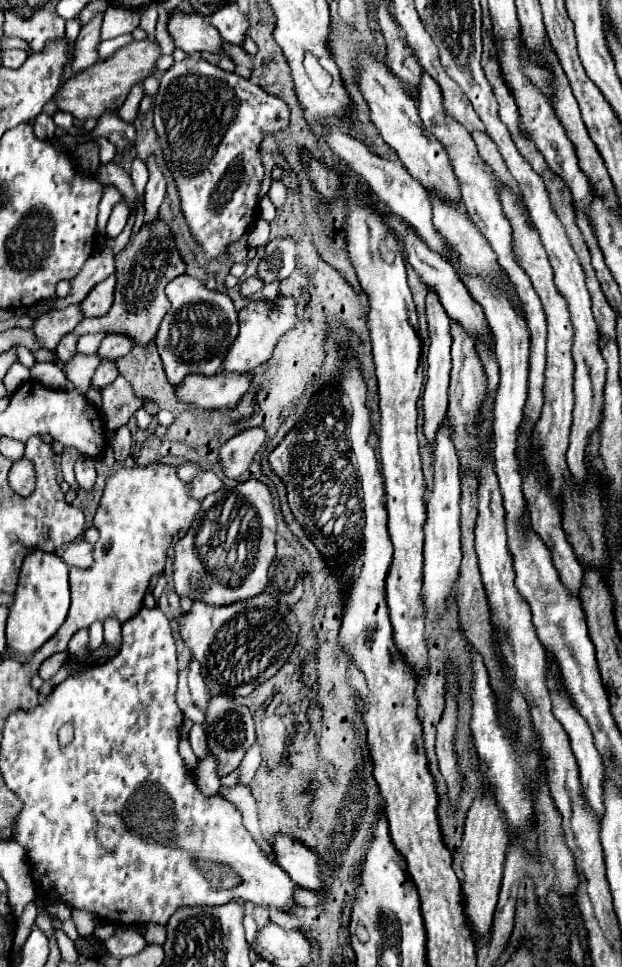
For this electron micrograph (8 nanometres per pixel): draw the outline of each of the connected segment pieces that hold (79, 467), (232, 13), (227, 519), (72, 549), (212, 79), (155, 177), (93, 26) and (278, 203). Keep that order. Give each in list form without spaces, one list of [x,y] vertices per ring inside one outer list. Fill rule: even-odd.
[[[80,455],[76,465],[74,465],[74,471],[76,471],[76,481],[82,489],[90,489],[94,485],[94,479],[96,479],[94,459],[88,459],[86,455]]]
[[[226,3],[218,7],[210,17],[210,25],[218,29],[224,41],[232,45],[244,45],[244,39],[248,35],[248,17],[238,9],[236,3]]]
[[[244,481],[234,489],[220,489],[208,495],[202,501],[202,509],[192,521],[184,539],[174,545],[174,587],[176,593],[188,595],[192,601],[202,601],[208,605],[230,605],[234,601],[244,601],[260,595],[268,585],[268,569],[276,555],[276,519],[272,511],[272,495],[270,489],[262,481]],[[248,511],[248,561],[238,565],[238,537],[240,527],[244,523],[244,515]]]
[[[78,539],[64,551],[62,559],[68,567],[88,569],[92,565],[92,549],[94,549],[92,543],[88,543],[86,539]]]
[[[186,57],[174,63],[160,81],[154,99],[154,129],[162,147],[166,167],[172,171],[180,195],[180,211],[190,227],[192,237],[202,247],[208,259],[218,259],[230,245],[244,237],[246,229],[254,227],[258,219],[258,193],[264,179],[264,165],[260,159],[260,143],[266,133],[278,133],[290,123],[290,107],[260,89],[246,77],[226,73],[210,65],[202,57]]]
[[[152,159],[148,161],[148,171],[150,171],[150,179],[146,185],[146,199],[144,199],[144,211],[146,211],[144,225],[150,225],[158,219],[158,211],[160,211],[160,205],[164,203],[164,193],[166,193],[164,177]]]
[[[96,15],[88,25],[82,27],[82,31],[76,39],[76,71],[74,71],[74,75],[82,73],[84,69],[92,67],[98,61],[96,47],[100,43],[100,23],[102,23],[102,15]]]
[[[272,181],[272,187],[270,187],[268,195],[270,195],[270,199],[272,199],[274,207],[276,207],[276,209],[280,209],[280,207],[284,207],[284,203],[286,203],[288,189],[286,189],[286,185],[284,185],[282,181]]]

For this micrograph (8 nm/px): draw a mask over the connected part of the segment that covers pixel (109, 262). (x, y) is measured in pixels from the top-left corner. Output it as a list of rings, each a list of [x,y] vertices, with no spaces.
[[[104,247],[98,255],[90,257],[84,263],[82,271],[72,279],[70,295],[66,299],[58,299],[54,303],[54,309],[64,309],[72,303],[80,303],[96,283],[100,283],[112,273],[114,273],[114,251],[110,247]]]

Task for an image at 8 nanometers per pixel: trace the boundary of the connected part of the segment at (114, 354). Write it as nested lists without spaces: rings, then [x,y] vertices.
[[[106,335],[104,341],[102,341],[102,345],[100,345],[100,349],[98,349],[98,355],[102,359],[116,361],[118,357],[128,355],[132,347],[134,347],[134,343],[126,335]]]

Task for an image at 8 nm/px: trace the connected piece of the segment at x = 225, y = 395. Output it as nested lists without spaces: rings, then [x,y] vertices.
[[[224,373],[216,375],[186,375],[178,385],[178,399],[192,403],[200,409],[232,409],[242,399],[252,383],[250,373]]]

